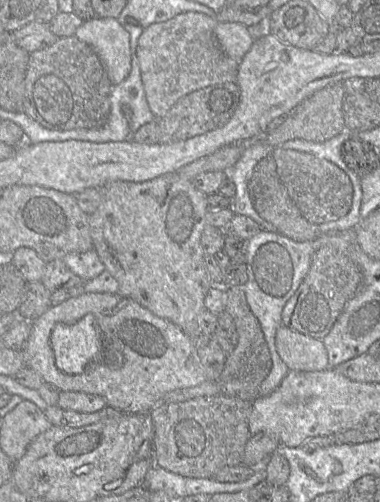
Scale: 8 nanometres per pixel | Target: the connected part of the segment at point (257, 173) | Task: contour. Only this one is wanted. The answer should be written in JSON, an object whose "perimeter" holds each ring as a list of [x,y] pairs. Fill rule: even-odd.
{"perimeter":[[[271,155],[261,159],[253,168],[247,183],[250,200],[258,215],[271,223],[279,234],[297,242],[309,242],[320,236],[318,225],[308,222],[288,195],[285,186],[281,183],[276,163]]]}

